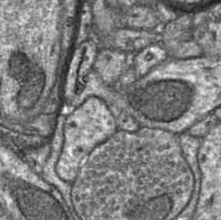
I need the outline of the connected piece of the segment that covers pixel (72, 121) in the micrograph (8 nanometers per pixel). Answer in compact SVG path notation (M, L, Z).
M95 96L88 97L65 119L63 147L55 166L59 177L72 184L90 152L109 139L117 130L115 112L102 99Z

